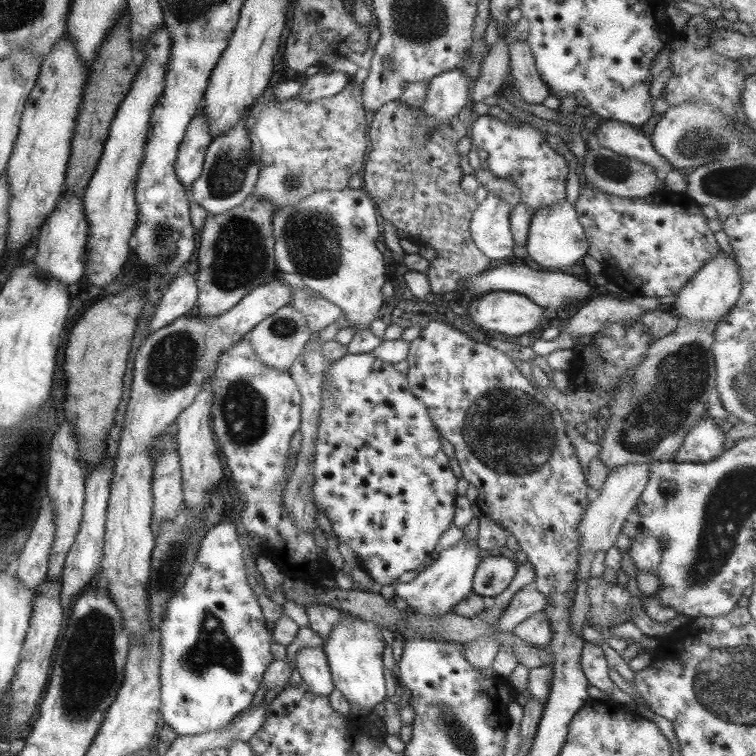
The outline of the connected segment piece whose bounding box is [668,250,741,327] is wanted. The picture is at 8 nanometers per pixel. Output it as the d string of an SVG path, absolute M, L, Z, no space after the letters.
M719 250L681 287L677 298L668 308L675 308L675 312L679 314L679 320L682 322L697 322L697 324L701 322L701 324L713 327L719 318L727 314L727 310L731 310L731 306L737 302L740 292L739 266L726 252Z

